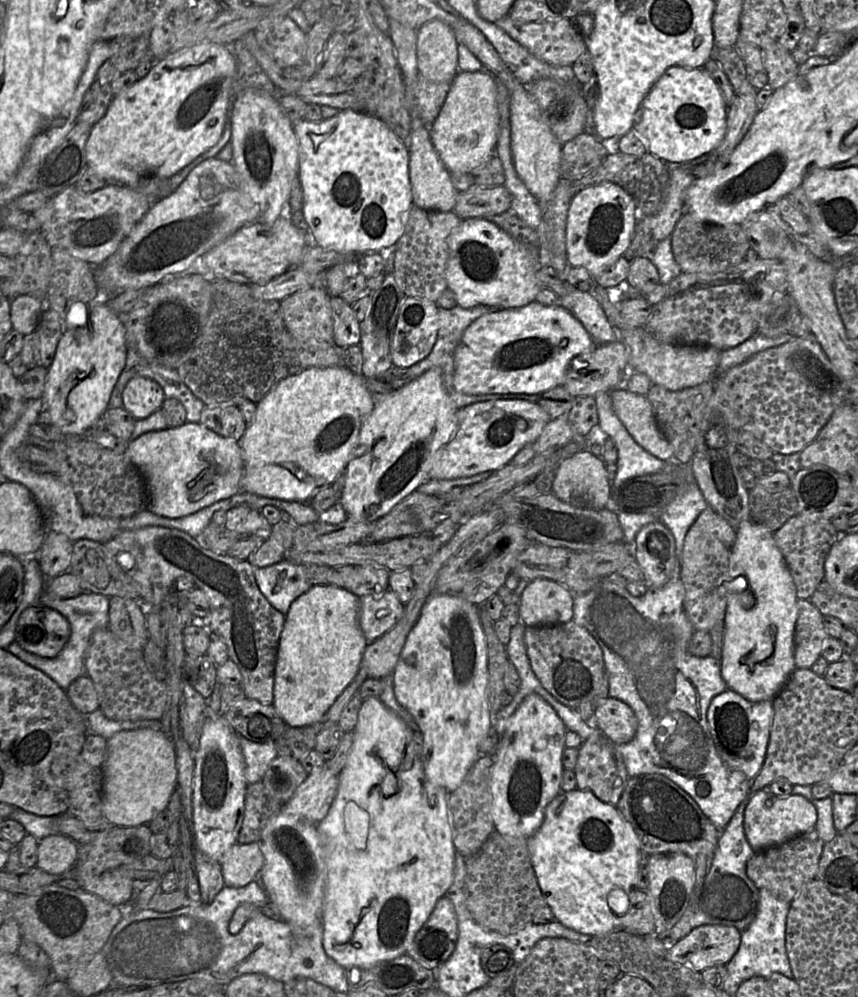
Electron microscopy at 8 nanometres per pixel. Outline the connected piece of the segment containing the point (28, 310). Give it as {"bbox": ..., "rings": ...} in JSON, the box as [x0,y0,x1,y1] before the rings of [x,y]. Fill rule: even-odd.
{"bbox":[11,295,44,336],"rings":[[[20,295],[11,299],[12,328],[23,336],[36,331],[44,308],[44,300],[31,295]]]}

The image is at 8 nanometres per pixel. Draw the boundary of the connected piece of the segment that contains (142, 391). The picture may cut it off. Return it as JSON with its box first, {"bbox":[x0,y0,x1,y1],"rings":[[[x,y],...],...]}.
{"bbox":[122,377,165,420],"rings":[[[145,377],[130,379],[122,392],[123,408],[136,420],[147,418],[161,409],[165,399],[163,388]]]}

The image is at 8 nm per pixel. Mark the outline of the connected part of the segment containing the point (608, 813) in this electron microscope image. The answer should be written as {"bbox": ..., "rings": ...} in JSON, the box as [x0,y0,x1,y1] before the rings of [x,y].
{"bbox":[528,791,639,936],"rings":[[[561,791],[546,807],[539,830],[528,838],[528,848],[539,888],[556,921],[590,936],[623,930],[621,916],[630,908],[629,893],[637,883],[639,848],[616,806],[600,801],[591,791]]]}

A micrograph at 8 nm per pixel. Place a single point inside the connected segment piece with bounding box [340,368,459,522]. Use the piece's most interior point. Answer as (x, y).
(397, 443)

